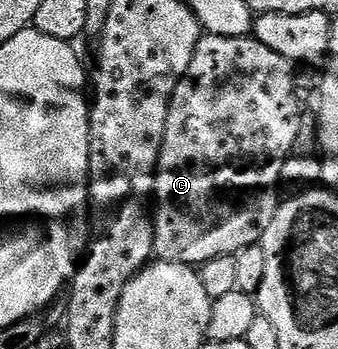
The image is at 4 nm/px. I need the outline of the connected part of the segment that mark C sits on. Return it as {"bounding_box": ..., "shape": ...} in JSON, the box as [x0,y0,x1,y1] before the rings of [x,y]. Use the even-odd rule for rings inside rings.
{"bounding_box":[151,34,302,265],"shape":[[[201,34],[194,49],[194,57],[190,57],[190,65],[170,97],[170,107],[166,113],[166,133],[162,137],[162,149],[156,166],[156,180],[152,190],[154,196],[154,210],[151,212],[154,233],[152,253],[159,262],[199,265],[214,257],[236,256],[242,249],[257,246],[264,238],[264,231],[270,225],[270,221],[274,221],[274,213],[282,202],[282,194],[280,195],[279,191],[282,187],[280,181],[282,165],[286,165],[286,161],[292,155],[294,141],[298,141],[302,108],[300,99],[296,96],[296,75],[292,70],[294,70],[292,60],[282,57],[282,53],[274,53],[274,49],[262,45],[254,37]]]}

